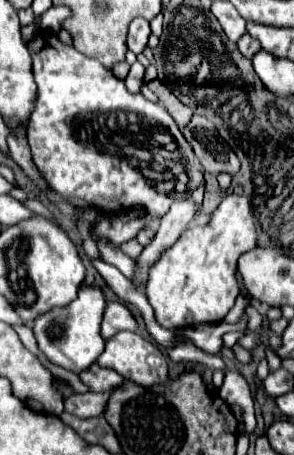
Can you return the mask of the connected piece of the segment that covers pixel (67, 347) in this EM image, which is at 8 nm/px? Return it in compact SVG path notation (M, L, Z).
M81 286L77 298L71 304L49 310L47 314L41 314L33 322L33 332L37 338L39 350L43 350L53 364L57 364L65 370L71 370L75 374L87 370L97 360L97 356L103 352L103 346L105 346L105 340L99 334L105 306L107 306L107 300L105 300L101 288Z

